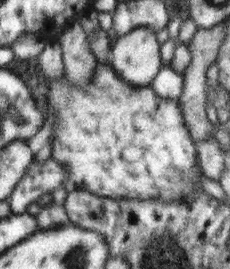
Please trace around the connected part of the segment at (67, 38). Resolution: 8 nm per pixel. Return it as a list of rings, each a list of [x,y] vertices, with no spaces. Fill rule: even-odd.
[[[78,21],[67,24],[57,40],[61,49],[63,73],[68,82],[74,86],[78,86],[80,82],[88,82],[97,61],[88,47],[86,34]]]

